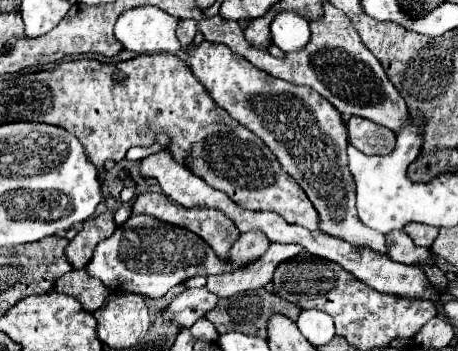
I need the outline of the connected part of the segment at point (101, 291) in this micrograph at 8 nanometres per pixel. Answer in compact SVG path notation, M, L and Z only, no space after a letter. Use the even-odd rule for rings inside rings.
M71 270L65 276L57 278L53 290L77 298L77 302L87 312L99 310L103 306L105 298L111 294L109 288L105 288L105 284L101 280L91 278L85 270Z

